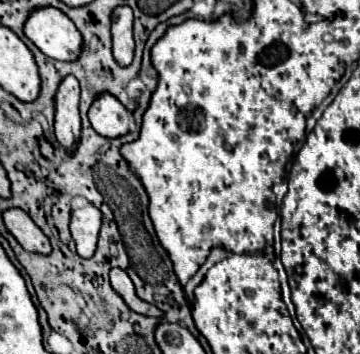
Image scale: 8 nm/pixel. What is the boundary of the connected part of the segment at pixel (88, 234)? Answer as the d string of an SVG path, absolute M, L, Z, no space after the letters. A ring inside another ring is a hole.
M87 205L83 209L71 211L71 235L77 243L77 253L81 257L91 257L97 247L97 235L101 227L101 213L97 207Z

